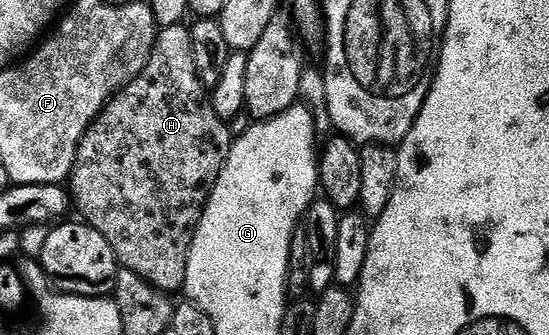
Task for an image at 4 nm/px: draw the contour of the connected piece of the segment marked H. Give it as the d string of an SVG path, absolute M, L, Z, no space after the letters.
M163 27L156 32L157 40L145 68L100 108L101 116L82 133L67 182L72 206L75 211L77 207L81 214L78 216L100 235L104 246L111 249L112 258L117 258L124 270L133 271L162 293L182 286L183 244L198 218L203 188L215 171L209 123L192 91L195 75L190 70L191 38L183 28Z

